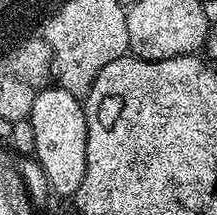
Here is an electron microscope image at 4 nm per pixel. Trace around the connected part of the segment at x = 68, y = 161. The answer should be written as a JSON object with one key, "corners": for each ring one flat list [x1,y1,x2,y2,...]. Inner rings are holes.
{"corners":[[45,86,36,93,28,116,31,130,35,130,35,160,40,164,43,174,48,174,54,183,76,197,87,170,87,122,82,101,60,86]]}

